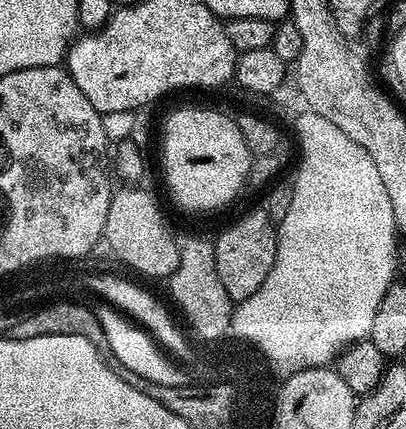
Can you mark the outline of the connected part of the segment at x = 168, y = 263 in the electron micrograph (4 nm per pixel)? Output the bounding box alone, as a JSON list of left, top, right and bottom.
[105,187,178,278]

